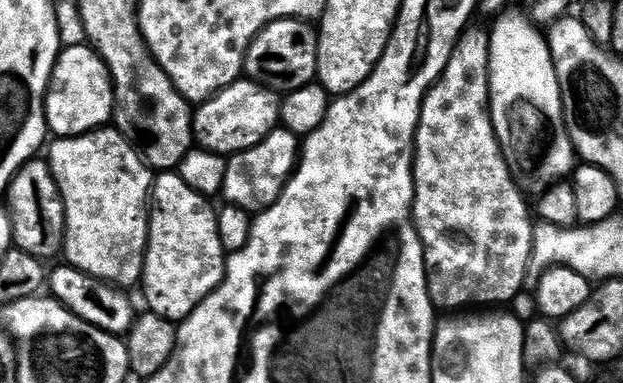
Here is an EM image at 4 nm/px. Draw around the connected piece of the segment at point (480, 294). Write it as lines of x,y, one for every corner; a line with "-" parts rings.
464,33
455,51
451,54
449,64
443,70
443,75
435,81
435,85
427,92
423,99
423,111
419,113
419,131
415,133
415,205
413,207
413,221
415,229
419,232
419,238
423,242
423,259
427,265
427,287
431,303
436,311
455,310
451,312
463,312
468,308
495,308
498,302
511,304
524,289
527,280
527,269
531,263
531,245
533,244
533,221
527,211
528,199
513,180
513,176
507,167
507,161
503,159
503,150
499,147
499,141
495,135
495,129
491,123
491,83
489,71
491,68
491,36
490,33
471,34

